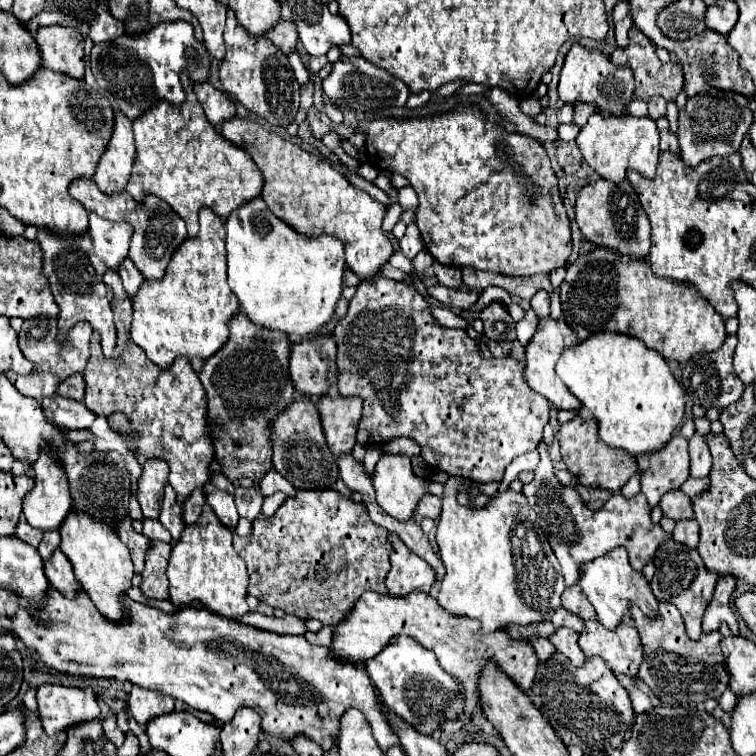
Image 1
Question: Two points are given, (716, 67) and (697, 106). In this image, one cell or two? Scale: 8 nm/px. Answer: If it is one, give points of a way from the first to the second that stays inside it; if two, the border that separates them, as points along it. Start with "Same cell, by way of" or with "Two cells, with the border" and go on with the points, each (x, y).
Two cells, with the border (688, 97), (697, 96), (704, 91), (710, 90), (710, 88), (717, 88), (741, 93), (741, 95), (749, 98)

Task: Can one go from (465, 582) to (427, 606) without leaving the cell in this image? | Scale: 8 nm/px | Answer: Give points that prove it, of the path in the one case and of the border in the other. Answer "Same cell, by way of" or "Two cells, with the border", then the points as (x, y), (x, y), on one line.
Two cells, with the border (434, 593), (439, 605), (443, 609), (446, 609), (454, 616), (467, 616), (479, 621), (481, 631), (486, 634)

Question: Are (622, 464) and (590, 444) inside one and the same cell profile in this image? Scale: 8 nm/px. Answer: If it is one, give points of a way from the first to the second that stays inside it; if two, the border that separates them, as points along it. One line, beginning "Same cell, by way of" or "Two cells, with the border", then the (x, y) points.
Same cell, by way of (606, 456)

